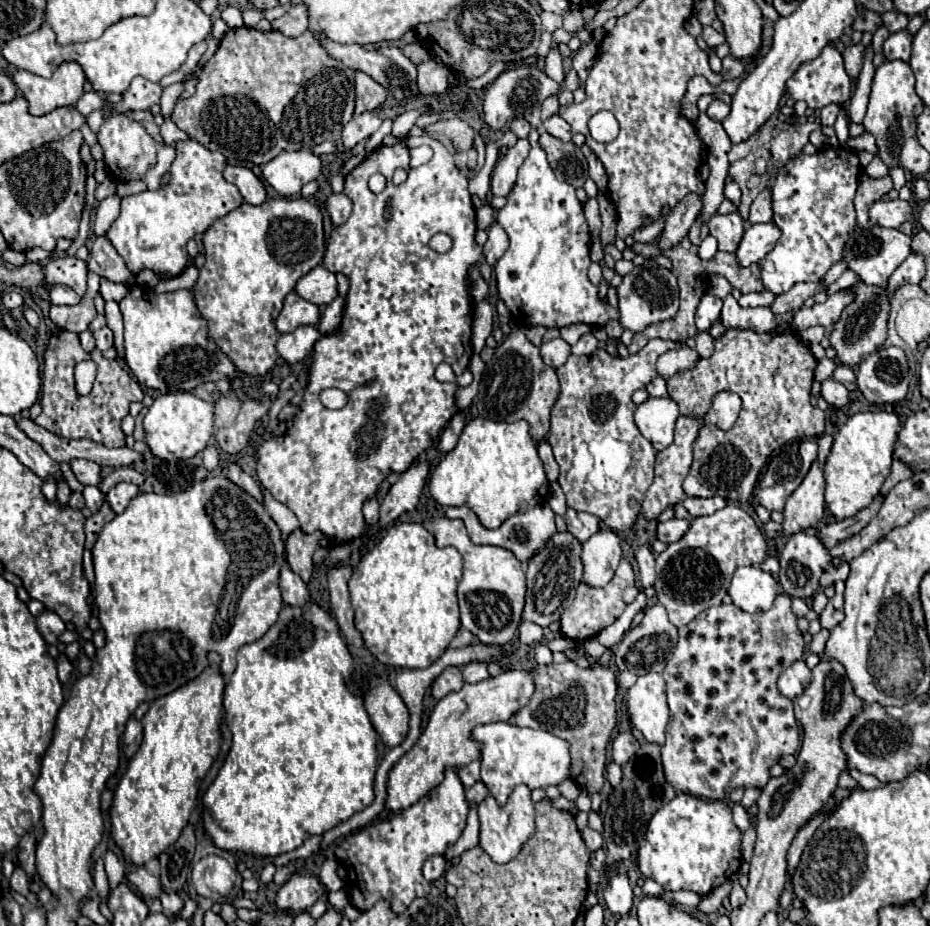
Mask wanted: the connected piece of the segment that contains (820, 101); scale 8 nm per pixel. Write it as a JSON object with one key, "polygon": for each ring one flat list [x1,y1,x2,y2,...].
{"polygon":[[825,46,817,58,803,62,797,68,797,72,787,80,787,92,793,100,803,100,813,110,825,108,827,104,833,104,833,102,835,104,847,102,851,94,851,78,845,72,843,56,833,46]]}

